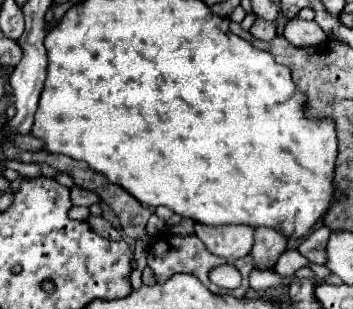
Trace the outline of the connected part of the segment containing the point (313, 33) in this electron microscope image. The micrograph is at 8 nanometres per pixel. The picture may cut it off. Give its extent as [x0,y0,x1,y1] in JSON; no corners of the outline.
[284,16,326,46]

